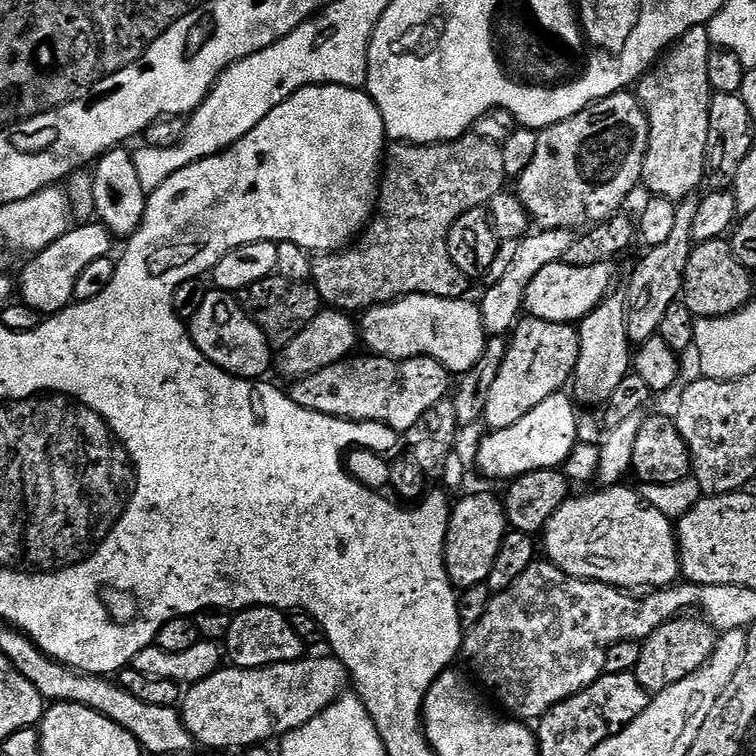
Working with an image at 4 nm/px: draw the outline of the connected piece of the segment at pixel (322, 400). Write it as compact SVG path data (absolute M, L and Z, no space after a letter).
M375 354L353 355L339 360L309 376L301 376L290 388L290 395L298 406L318 414L330 414L343 420L378 422L403 434L450 392L450 373L428 356L415 356L409 360L392 360L389 356Z

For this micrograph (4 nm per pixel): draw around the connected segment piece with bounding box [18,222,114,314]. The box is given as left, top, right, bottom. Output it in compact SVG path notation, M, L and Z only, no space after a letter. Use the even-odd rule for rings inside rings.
M84 222L73 232L57 235L53 244L35 253L32 260L18 276L18 296L23 304L38 310L41 314L55 314L73 303L74 282L78 282L78 274L90 266L97 258L109 255L113 250L114 237L99 222Z

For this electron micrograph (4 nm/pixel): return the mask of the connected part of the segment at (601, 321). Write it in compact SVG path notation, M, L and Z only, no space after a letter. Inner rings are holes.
M623 295L605 296L604 301L593 312L579 321L578 331L578 362L570 388L577 405L603 406L607 404L610 394L614 394L615 388L621 384L622 378L629 376L634 364L634 346L628 341L626 334L626 306Z

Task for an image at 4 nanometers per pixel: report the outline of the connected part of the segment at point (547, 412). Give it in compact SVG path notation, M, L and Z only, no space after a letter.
M567 391L554 393L546 402L534 406L526 418L518 418L514 426L489 431L488 437L476 448L476 464L484 476L492 480L511 482L517 476L525 476L547 468L559 469L570 458L570 450L578 442L576 436L577 405Z

